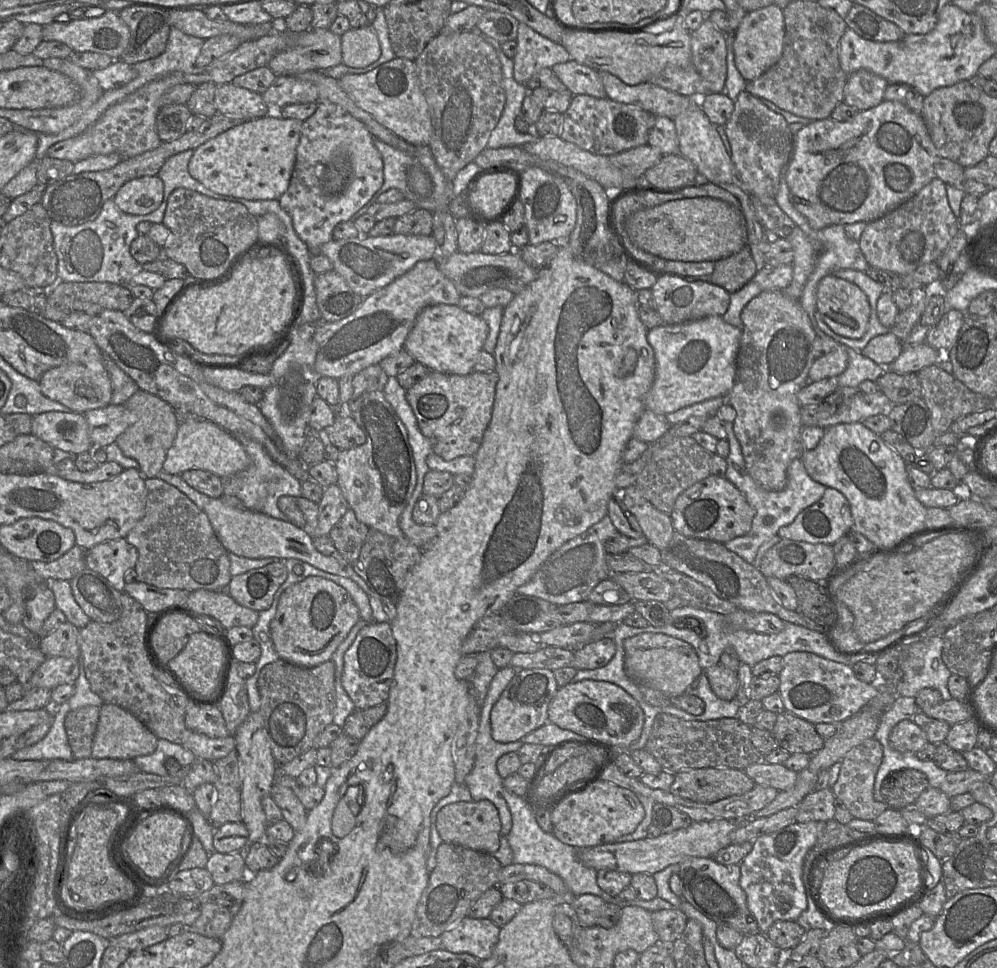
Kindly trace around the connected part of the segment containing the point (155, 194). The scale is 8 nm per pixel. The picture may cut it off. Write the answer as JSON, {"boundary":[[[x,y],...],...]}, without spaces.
{"boundary":[[[143,176],[126,182],[113,197],[116,205],[131,215],[146,215],[162,203],[164,183],[156,176]]]}

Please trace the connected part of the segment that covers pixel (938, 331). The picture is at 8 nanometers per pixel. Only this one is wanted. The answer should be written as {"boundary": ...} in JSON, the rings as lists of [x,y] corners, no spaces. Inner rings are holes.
{"boundary":[[[949,309],[939,323],[930,328],[925,342],[940,352],[948,352],[963,325],[964,313]]]}

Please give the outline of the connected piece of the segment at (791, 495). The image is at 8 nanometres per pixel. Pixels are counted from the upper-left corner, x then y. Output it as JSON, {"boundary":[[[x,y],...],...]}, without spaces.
{"boundary":[[[724,421],[724,427],[727,433],[726,440],[729,443],[729,454],[726,457],[727,469],[724,477],[742,492],[747,502],[755,509],[755,516],[749,532],[725,542],[724,545],[728,550],[752,564],[760,546],[777,535],[782,526],[792,523],[802,510],[819,501],[827,486],[814,481],[806,472],[802,459],[796,458],[787,468],[787,484],[784,489],[771,491],[762,488],[746,469],[740,443],[733,431],[733,424]]]}

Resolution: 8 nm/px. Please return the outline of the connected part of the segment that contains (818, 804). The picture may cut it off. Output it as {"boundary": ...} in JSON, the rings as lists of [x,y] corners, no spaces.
{"boundary":[[[830,788],[810,792],[798,805],[797,822],[829,821],[835,817],[835,796]]]}

